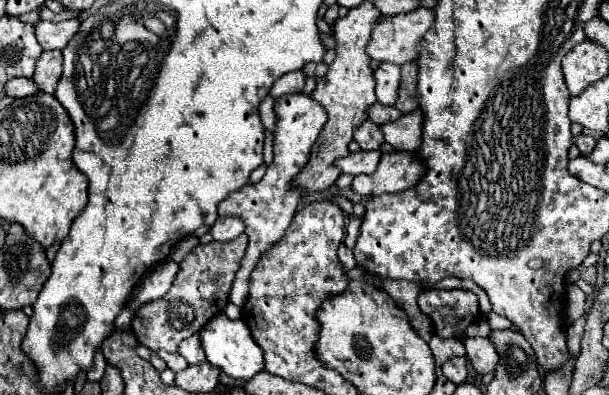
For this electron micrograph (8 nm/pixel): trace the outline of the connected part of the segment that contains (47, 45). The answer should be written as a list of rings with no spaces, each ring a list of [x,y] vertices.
[[[67,19],[61,23],[51,23],[51,21],[39,21],[35,25],[35,35],[43,51],[49,49],[65,49],[69,39],[77,33],[79,21],[77,19]]]

